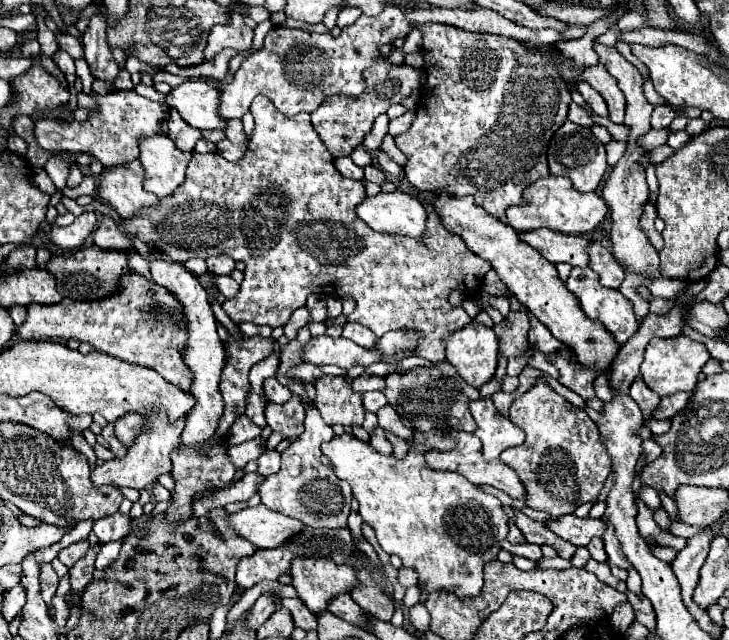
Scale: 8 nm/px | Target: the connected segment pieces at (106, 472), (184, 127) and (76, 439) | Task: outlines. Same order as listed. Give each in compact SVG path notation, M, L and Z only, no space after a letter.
M144 414L142 418L144 418L144 430L140 430L140 434L134 438L134 442L128 448L126 456L114 458L114 460L98 466L92 472L94 486L116 484L118 488L120 486L128 486L128 488L142 490L148 484L156 484L158 476L170 474L170 470L172 470L170 452L174 450L174 446L180 446L180 434L184 430L186 416L178 418L176 422L168 422L168 418L164 418L164 414Z
M170 108L168 128L170 128L170 130L168 130L168 136L176 142L176 146L178 146L180 150L186 150L186 152L192 152L196 140L202 138L202 132L196 130L196 128L192 128L192 126L188 126L188 124L180 118L178 110L172 110L172 108Z
M72 434L72 446L76 448L76 450L80 450L80 452L84 452L86 456L88 456L88 462L90 462L90 468L94 470L96 468L96 454L94 454L94 450L88 446L88 442L80 436L80 434Z

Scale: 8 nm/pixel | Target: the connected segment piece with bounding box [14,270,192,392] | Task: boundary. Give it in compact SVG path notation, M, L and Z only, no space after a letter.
M132 270L132 274L124 274L124 278L120 278L120 288L102 300L64 298L60 304L52 306L32 302L28 306L26 322L14 332L14 336L22 340L76 338L110 356L152 368L184 392L190 392L192 386L192 370L188 370L182 354L184 342L188 342L184 308L176 302L176 296L170 290L164 290L164 286L148 280L136 270Z

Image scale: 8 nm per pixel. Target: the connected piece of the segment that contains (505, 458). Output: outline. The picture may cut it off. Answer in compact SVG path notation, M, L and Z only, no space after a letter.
M536 378L534 386L512 402L510 420L526 432L526 440L498 458L518 474L526 490L526 506L560 516L574 512L584 502L596 502L610 474L610 456L584 410L558 396L544 378Z

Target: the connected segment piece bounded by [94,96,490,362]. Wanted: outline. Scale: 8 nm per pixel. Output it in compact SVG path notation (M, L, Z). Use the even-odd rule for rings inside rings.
M256 96L250 112L256 128L250 136L250 150L244 158L228 162L220 154L192 152L184 184L176 188L174 194L162 198L158 206L142 210L142 216L150 216L150 220L124 220L124 224L118 226L118 222L104 216L102 224L94 232L94 244L104 250L126 250L132 246L126 232L134 232L138 238L156 244L176 262L186 262L190 258L206 260L208 256L226 254L246 264L246 278L244 284L240 284L238 296L222 304L236 324L254 322L276 328L284 326L292 312L306 304L308 294L352 296L356 300L356 310L348 316L348 322L368 326L376 336L384 336L388 330L398 328L420 330L424 332L424 340L418 344L418 356L430 362L444 360L446 338L452 336L454 330L462 330L472 322L462 306L454 308L448 304L448 294L452 288L479 294L482 278L490 270L490 262L472 254L472 250L464 246L464 240L446 230L438 214L432 210L428 214L428 230L422 242L414 238L376 234L376 230L364 226L364 220L356 214L356 206L366 198L362 180L350 180L334 168L332 154L328 154L328 148L320 142L316 130L312 130L310 114L302 112L294 118L286 118L266 96ZM274 204L280 204L280 212L284 208L282 222L278 226L274 226Z

